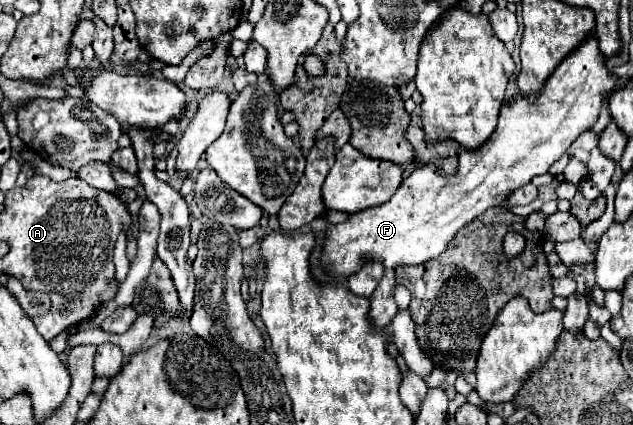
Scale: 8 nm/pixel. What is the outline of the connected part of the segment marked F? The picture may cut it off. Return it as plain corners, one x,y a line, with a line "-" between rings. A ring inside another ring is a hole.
591,35
585,43
579,45
577,51
573,51
565,61
555,69
555,73
547,79
545,89
541,89
539,97
523,97
515,95
513,101
505,103
499,113
499,125
489,137
489,141
475,149
459,149
459,169
451,177
443,177
435,173
435,165
423,165
417,167
409,177
405,177
395,191
395,195
377,207
369,207
365,211
349,215
345,223
331,225
325,231
325,241
321,249
321,263
325,271
333,277
349,277
355,273
363,263
367,261
379,261
387,269
395,269
399,265
421,265
429,259
439,257
447,243
453,239
453,235
467,223
471,223
475,217
485,213
491,207
505,205
505,197
513,193
513,189
519,189
521,185
527,185
535,175
543,175
549,171
549,167
569,149
569,145
587,131
599,117
601,101
605,93
613,93
615,77
609,75
605,67
605,57
601,55
597,47
597,39

